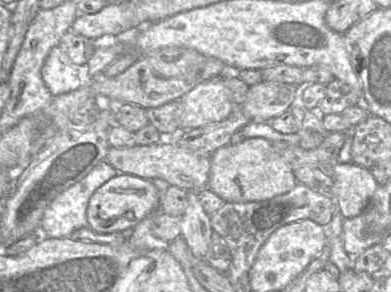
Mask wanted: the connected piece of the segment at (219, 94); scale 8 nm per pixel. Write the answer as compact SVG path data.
M223 76L200 83L179 100L180 128L198 128L227 118L235 109Z

